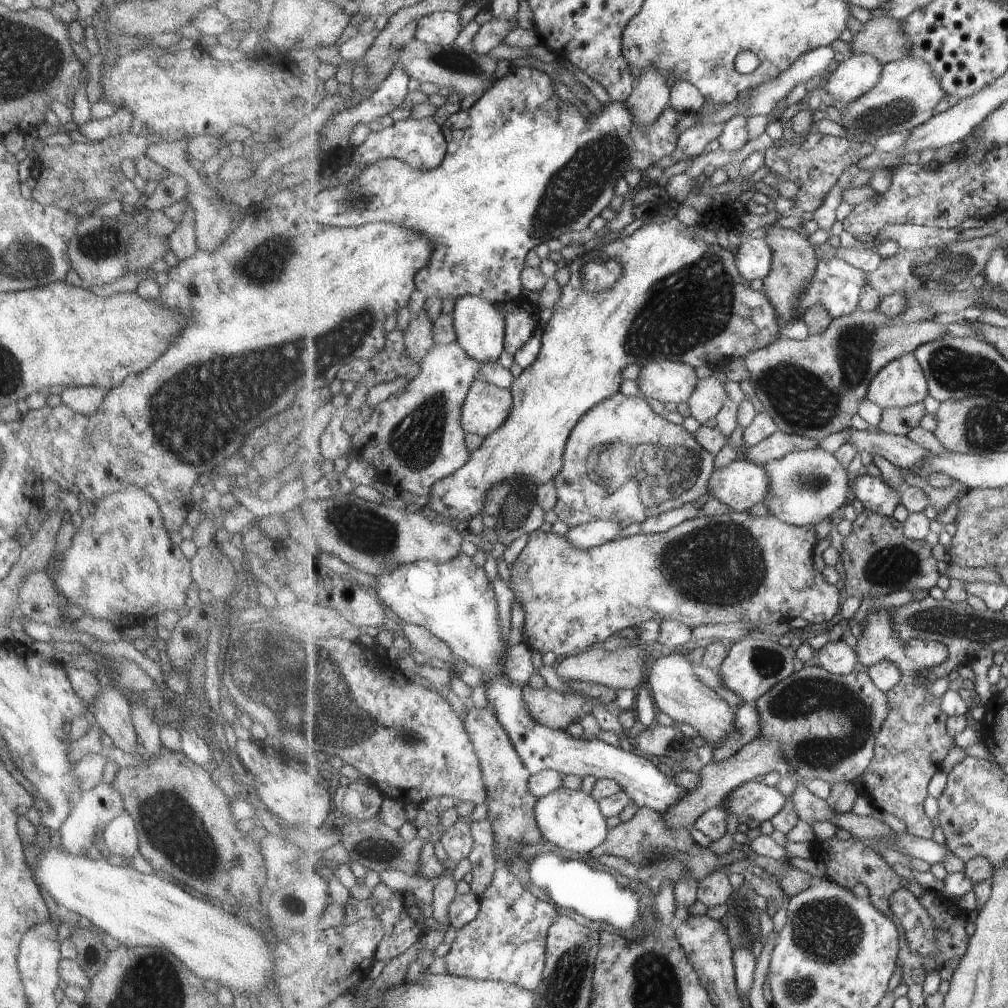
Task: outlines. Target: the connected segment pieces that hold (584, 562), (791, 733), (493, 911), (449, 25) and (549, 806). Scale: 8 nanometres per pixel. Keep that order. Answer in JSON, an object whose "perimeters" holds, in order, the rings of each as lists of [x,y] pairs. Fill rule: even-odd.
{"perimeters":[[[[743,511],[727,512],[725,515],[709,518],[705,515],[695,517],[680,525],[674,526],[671,530],[654,535],[643,535],[637,533],[630,537],[615,539],[605,544],[580,551],[567,540],[564,535],[551,532],[535,531],[529,536],[529,540],[520,552],[518,561],[511,568],[513,584],[513,598],[520,604],[524,612],[523,636],[524,642],[530,649],[544,654],[555,652],[557,656],[576,655],[584,653],[589,648],[596,648],[605,642],[609,636],[618,633],[623,628],[637,627],[645,621],[677,621],[692,629],[703,624],[735,624],[735,622],[750,622],[756,624],[773,624],[773,622],[789,622],[795,616],[813,622],[823,624],[838,619],[841,610],[841,590],[837,585],[832,585],[823,578],[819,570],[815,570],[815,562],[812,562],[813,550],[817,543],[817,532],[814,525],[795,526],[775,517],[750,516]]],[[[816,663],[804,664],[801,670],[794,672],[784,681],[778,682],[769,692],[766,692],[763,697],[755,702],[761,717],[762,735],[772,736],[781,745],[784,757],[791,766],[794,766],[796,773],[807,781],[810,779],[821,779],[830,782],[832,785],[844,782],[853,783],[866,772],[871,761],[874,760],[877,734],[879,734],[883,721],[886,720],[890,709],[888,694],[874,683],[874,679],[870,677],[870,674],[865,669],[855,670],[848,675],[836,675]]],[[[505,866],[499,867],[495,871],[491,886],[489,886],[489,888],[486,890],[486,893],[479,898],[482,908],[480,910],[479,916],[476,919],[473,919],[470,923],[467,923],[461,930],[457,931],[456,938],[451,944],[451,949],[445,956],[447,972],[452,975],[457,975],[458,977],[469,977],[482,981],[501,981],[503,983],[518,986],[519,988],[525,989],[526,991],[535,991],[544,977],[544,970],[546,967],[548,953],[547,939],[549,929],[551,928],[551,925],[560,917],[559,912],[557,912],[557,908],[555,908],[551,902],[537,898],[537,896],[535,896],[535,894],[533,894],[533,892],[531,892],[531,890],[529,890],[527,887],[525,888],[525,886],[523,886],[523,882],[521,882],[521,880],[519,880],[519,878],[517,878],[517,876]]],[[[437,11],[424,16],[418,24],[416,38],[424,43],[448,46],[461,34],[461,18],[455,11]]],[[[558,788],[539,799],[535,814],[549,847],[563,848],[587,856],[601,846],[610,834],[599,800],[580,789]]]]}

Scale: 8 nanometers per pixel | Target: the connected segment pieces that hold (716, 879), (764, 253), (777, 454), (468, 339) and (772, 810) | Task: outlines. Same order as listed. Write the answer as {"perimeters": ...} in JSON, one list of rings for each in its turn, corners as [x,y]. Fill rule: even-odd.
{"perimeters":[[[[723,870],[715,871],[700,881],[698,900],[705,906],[713,908],[719,904],[727,904],[735,890],[729,880],[729,873]]],[[[744,239],[734,252],[739,272],[749,281],[763,280],[772,269],[774,250],[765,239]]],[[[778,429],[763,442],[748,448],[745,447],[743,456],[755,464],[763,466],[766,462],[782,459],[786,454],[793,451],[810,451],[820,449],[819,446],[821,446],[820,440]]],[[[465,295],[455,300],[452,311],[453,322],[458,336],[458,343],[465,352],[480,363],[496,363],[505,351],[505,317],[499,312],[496,303],[490,300]]],[[[749,781],[729,794],[724,810],[733,813],[739,821],[751,818],[753,821],[765,822],[779,814],[788,798],[775,787]]]]}

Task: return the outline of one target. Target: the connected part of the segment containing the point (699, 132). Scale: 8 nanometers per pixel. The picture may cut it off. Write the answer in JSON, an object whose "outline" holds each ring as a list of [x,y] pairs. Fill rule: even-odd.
{"outline":[[[706,124],[704,126],[693,126],[691,129],[687,128],[680,134],[672,158],[678,162],[679,160],[692,161],[697,156],[701,156],[705,152],[707,144],[724,133],[724,126],[722,124]]]}

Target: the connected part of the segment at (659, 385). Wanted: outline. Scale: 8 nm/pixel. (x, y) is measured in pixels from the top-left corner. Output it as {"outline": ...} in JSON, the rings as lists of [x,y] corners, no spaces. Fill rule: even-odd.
{"outline":[[[670,360],[649,361],[637,378],[643,396],[663,404],[688,402],[700,380],[691,365]]]}

